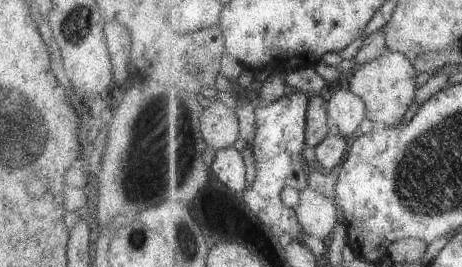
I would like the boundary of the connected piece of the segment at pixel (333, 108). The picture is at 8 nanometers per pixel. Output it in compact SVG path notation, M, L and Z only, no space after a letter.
M350 89L336 91L328 100L328 110L343 137L353 134L367 116L365 100Z

